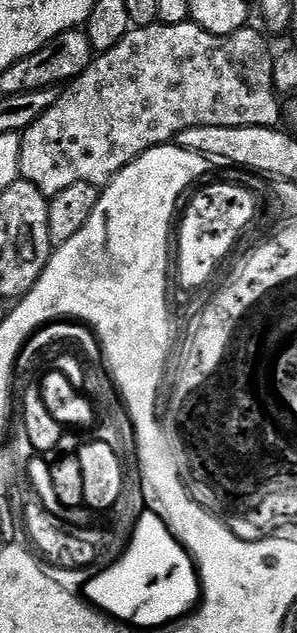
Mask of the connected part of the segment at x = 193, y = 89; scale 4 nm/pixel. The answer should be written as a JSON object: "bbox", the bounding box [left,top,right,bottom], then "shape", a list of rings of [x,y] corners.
{"bbox":[17,22,281,198],"shape":[[[156,22],[132,27],[125,38],[113,46],[113,50],[98,53],[91,65],[60,91],[57,102],[53,102],[53,106],[33,122],[33,126],[22,132],[17,153],[18,175],[33,182],[43,196],[50,198],[73,186],[73,182],[106,186],[142,152],[160,144],[170,144],[190,128],[276,127],[281,120],[281,100],[273,82],[275,56],[267,49],[268,37],[256,28],[248,26],[222,36],[194,22]]]}

